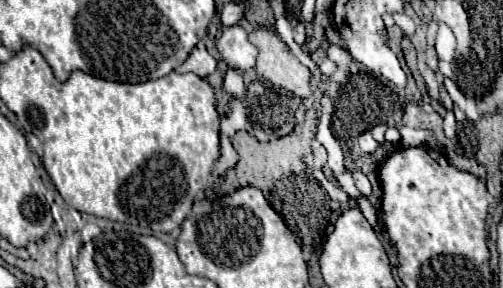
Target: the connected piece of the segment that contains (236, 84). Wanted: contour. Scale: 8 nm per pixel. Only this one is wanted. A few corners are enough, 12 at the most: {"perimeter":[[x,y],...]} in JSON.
{"perimeter":[[228,68],[224,90],[232,98],[244,96],[242,72]]}

